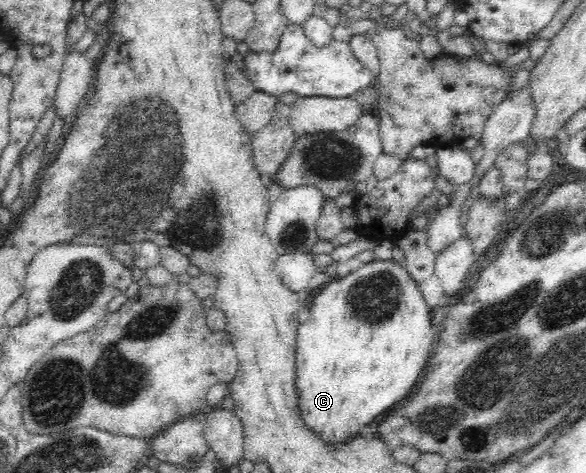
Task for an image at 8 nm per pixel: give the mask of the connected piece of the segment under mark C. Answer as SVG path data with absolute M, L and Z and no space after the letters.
M371 261L365 263L356 271L345 277L333 277L321 288L319 293L314 295L313 305L309 307L309 317L299 324L296 337L296 376L295 387L299 394L299 407L303 413L303 419L311 429L331 443L343 443L351 435L358 433L361 425L369 425L375 416L381 415L385 409L391 409L395 403L401 401L414 389L419 373L426 367L430 354L433 352L433 328L431 326L431 309L427 305L422 291L418 288L417 282L411 277L408 269L389 261Z

